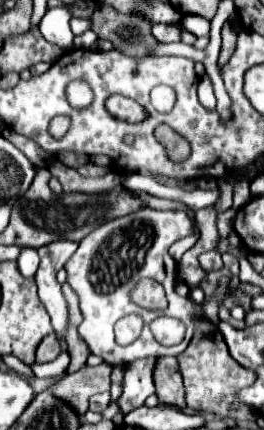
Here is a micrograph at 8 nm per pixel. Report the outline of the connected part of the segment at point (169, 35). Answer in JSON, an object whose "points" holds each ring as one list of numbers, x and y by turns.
{"points":[[155,24,151,28,153,38,157,42,181,42,181,26,179,24]]}

